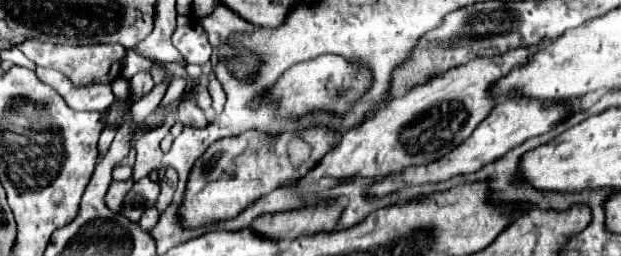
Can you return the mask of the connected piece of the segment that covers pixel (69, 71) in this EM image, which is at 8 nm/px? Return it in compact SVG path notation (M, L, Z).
M27 39L19 45L19 49L39 67L49 67L55 71L61 71L67 75L75 85L87 85L87 83L111 83L119 77L121 71L121 59L125 55L125 49L117 45L81 45L81 47L69 47L69 45L53 45L43 43L39 39Z

